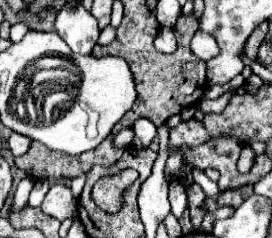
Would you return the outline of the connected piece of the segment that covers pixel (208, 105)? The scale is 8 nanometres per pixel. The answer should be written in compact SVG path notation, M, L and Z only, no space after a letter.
M231 90L217 99L209 99L204 96L198 101L196 108L199 108L205 114L219 114L225 109L225 107L229 103L229 100L231 99L231 96L233 96L233 94L235 93L236 91Z

